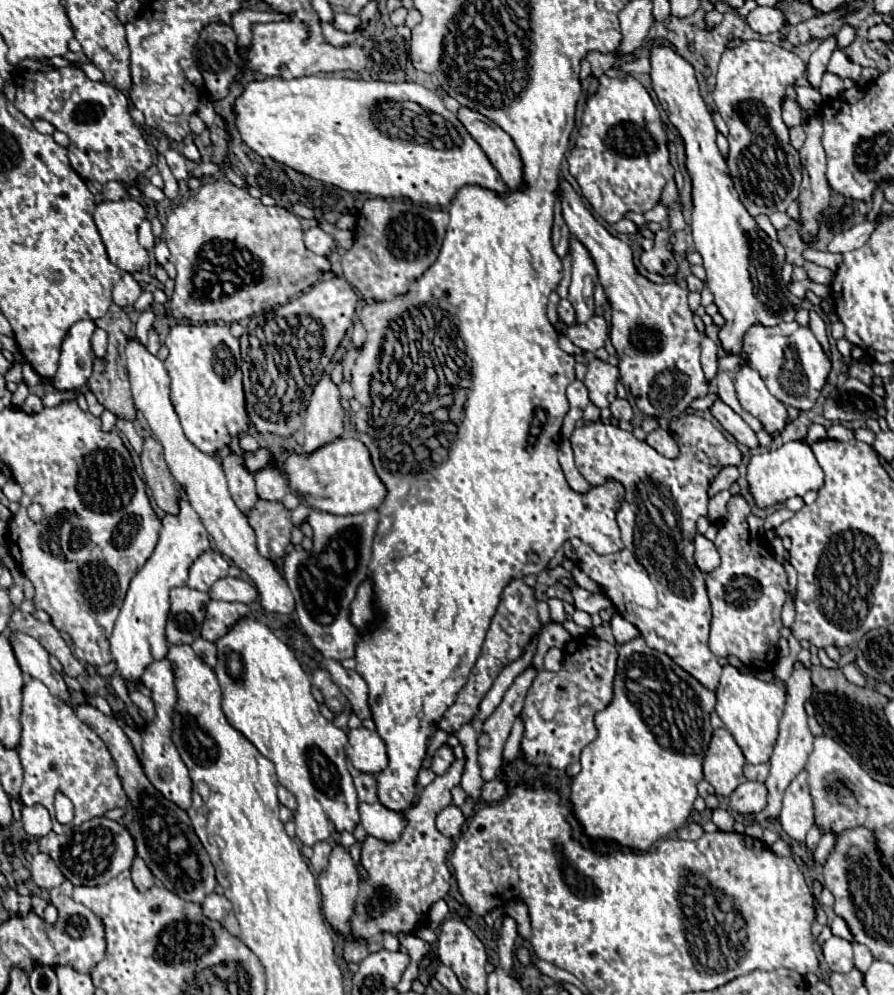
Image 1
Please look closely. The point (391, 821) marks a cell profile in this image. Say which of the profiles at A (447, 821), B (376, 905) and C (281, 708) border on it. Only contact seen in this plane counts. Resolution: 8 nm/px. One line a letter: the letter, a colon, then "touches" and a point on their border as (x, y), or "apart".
A: apart
B: touches (392, 840)
C: touches (358, 812)

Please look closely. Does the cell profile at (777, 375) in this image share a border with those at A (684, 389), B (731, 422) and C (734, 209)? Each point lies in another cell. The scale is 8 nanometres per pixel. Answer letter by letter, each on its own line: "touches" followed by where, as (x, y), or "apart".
A: apart
B: apart
C: touches (761, 324)

